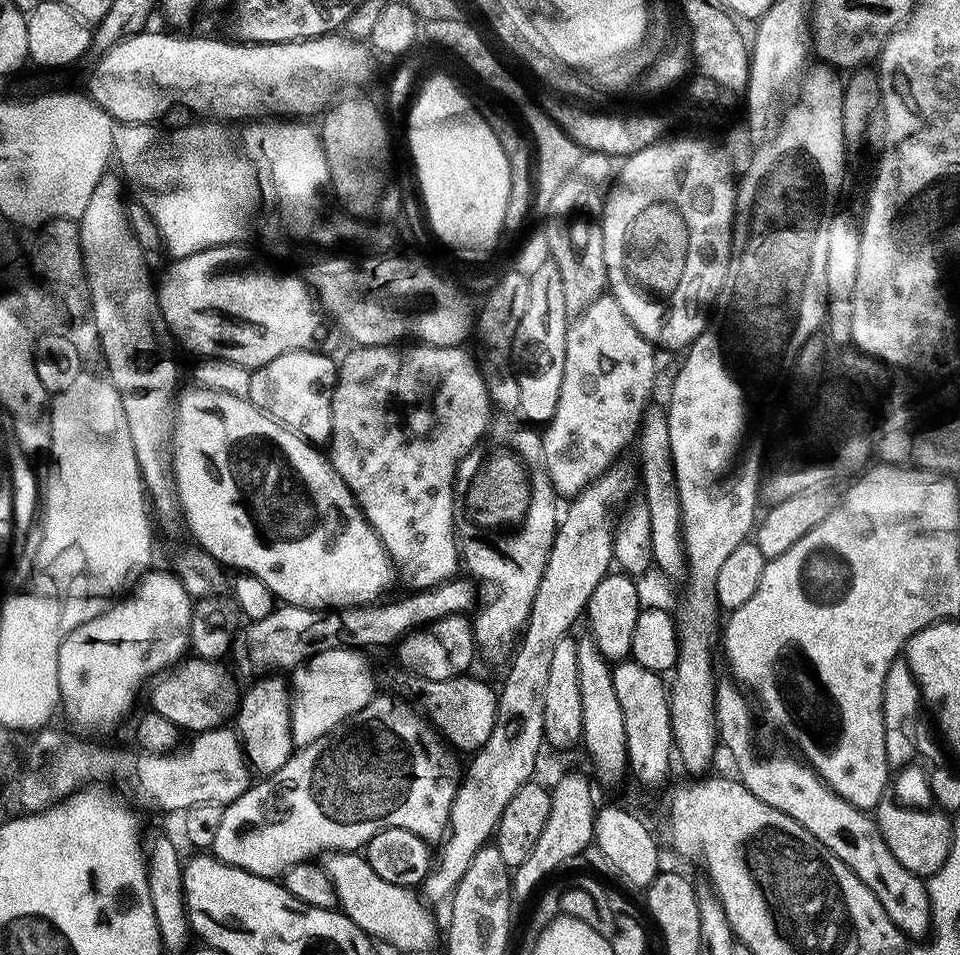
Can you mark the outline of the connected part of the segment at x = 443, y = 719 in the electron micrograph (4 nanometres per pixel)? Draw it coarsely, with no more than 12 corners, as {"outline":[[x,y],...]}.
{"outline":[[472,674],[420,680],[419,707],[453,749],[479,752],[497,689]]}

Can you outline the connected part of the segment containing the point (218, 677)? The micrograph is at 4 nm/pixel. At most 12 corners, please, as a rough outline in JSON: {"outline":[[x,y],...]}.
{"outline":[[199,658],[169,675],[170,716],[195,734],[238,704],[227,663]]}

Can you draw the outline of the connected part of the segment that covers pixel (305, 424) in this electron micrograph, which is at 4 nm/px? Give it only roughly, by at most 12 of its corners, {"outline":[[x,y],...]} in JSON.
{"outline":[[290,350],[251,369],[256,408],[320,446],[337,361]]}

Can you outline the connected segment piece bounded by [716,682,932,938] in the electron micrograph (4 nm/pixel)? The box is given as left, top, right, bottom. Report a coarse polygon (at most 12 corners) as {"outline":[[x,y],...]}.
{"outline":[[716,685],[718,740],[740,783],[782,810],[878,898],[927,937],[927,883],[865,809],[811,767],[760,757],[749,697]]}

